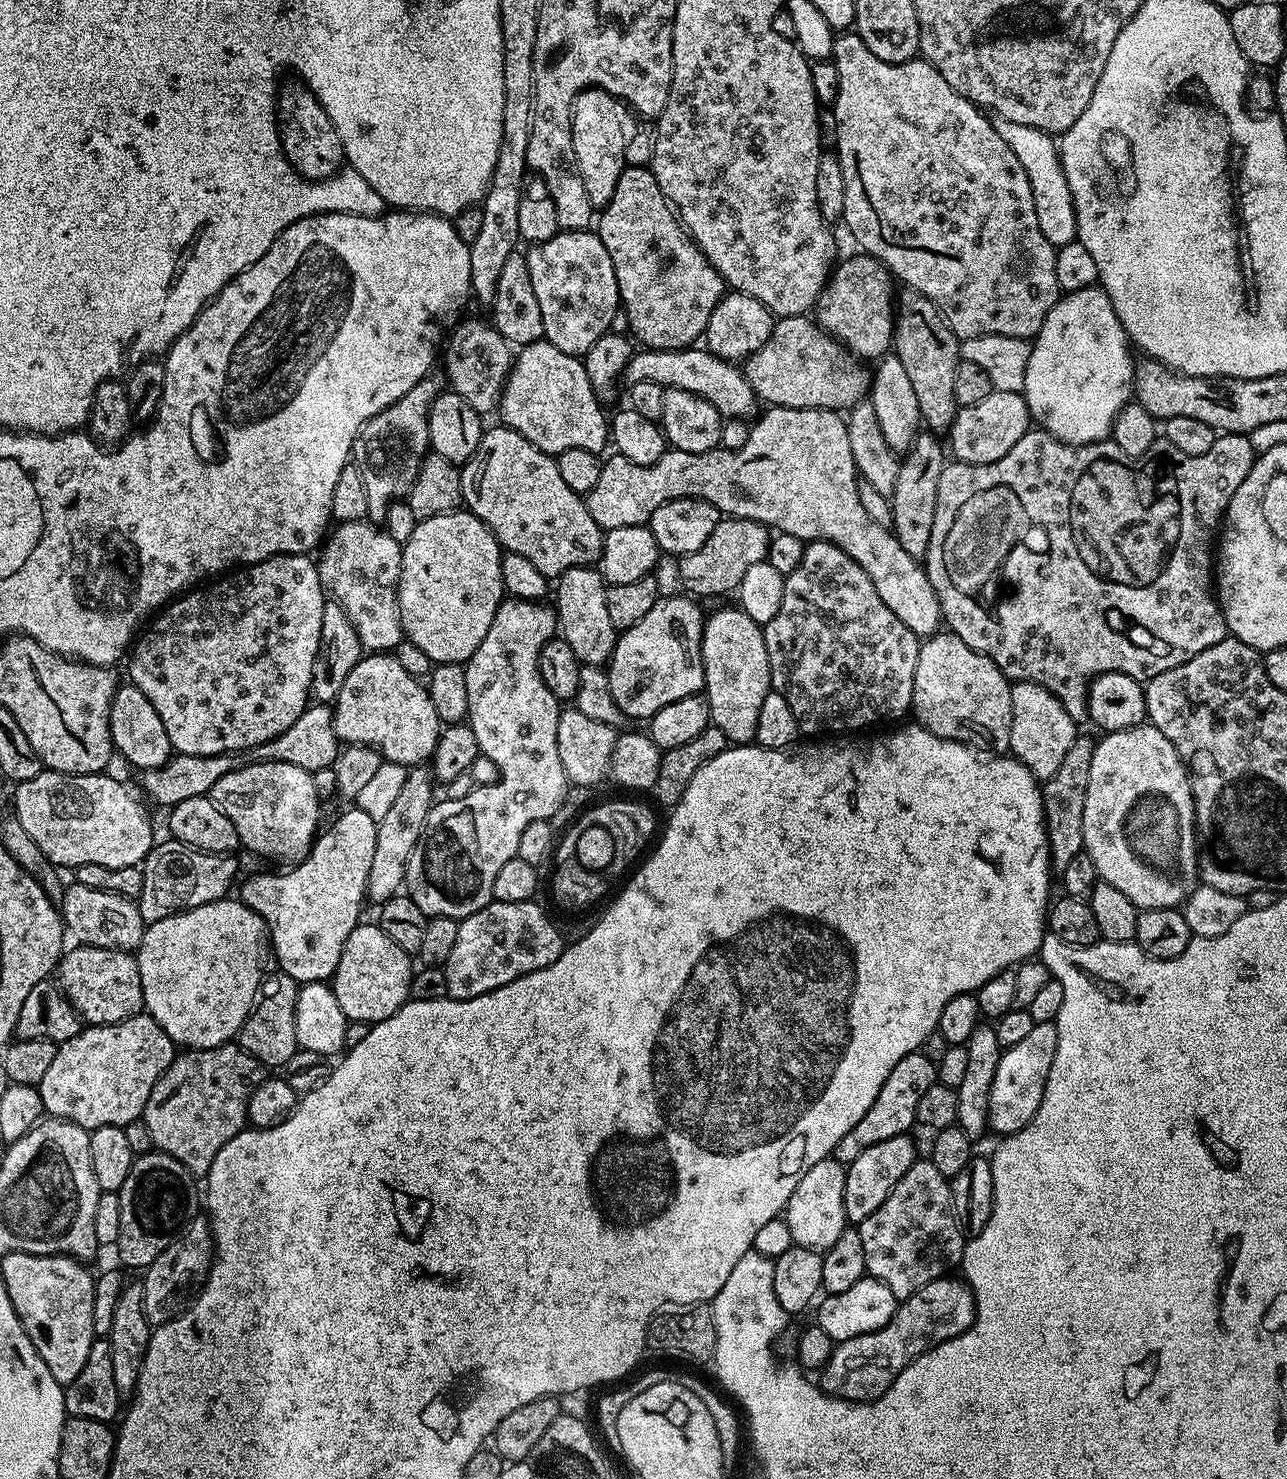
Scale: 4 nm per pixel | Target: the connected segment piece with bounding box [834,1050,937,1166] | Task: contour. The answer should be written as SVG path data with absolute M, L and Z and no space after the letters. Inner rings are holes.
M908 1051L900 1058L898 1066L894 1066L890 1074L886 1074L886 1082L882 1082L882 1090L878 1090L878 1098L874 1098L870 1110L866 1110L866 1114L858 1118L850 1134L846 1134L842 1142L838 1142L834 1159L839 1164L847 1166L869 1146L874 1146L878 1142L886 1142L886 1138L905 1135L909 1131L908 1127L916 1124L916 1111L922 1094L926 1094L926 1090L930 1090L930 1086L934 1083L937 1083L936 1065L932 1063L932 1060L926 1058L923 1051Z

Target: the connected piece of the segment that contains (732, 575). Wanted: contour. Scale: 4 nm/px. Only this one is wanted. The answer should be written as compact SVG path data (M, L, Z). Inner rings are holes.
M735 518L720 519L718 526L714 526L714 534L706 538L700 549L679 557L680 584L685 588L681 589L696 598L735 593L746 570L755 563L767 561L769 539L770 529L766 524Z

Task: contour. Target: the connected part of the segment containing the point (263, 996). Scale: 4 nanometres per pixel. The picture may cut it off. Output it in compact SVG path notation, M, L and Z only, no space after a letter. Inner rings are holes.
M279 970L269 971L261 982L249 1016L239 1030L240 1047L269 1069L284 1066L300 1048L295 1032L295 1003L298 1002L300 987L294 978L290 978L290 974Z

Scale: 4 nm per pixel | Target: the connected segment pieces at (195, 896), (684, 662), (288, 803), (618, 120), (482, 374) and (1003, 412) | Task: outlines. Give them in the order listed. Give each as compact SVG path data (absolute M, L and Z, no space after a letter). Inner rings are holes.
M171 838L165 840L165 844L157 843L149 850L142 865L144 877L138 907L145 925L225 899L231 893L228 891L232 888L232 879L240 868L235 855L216 856L212 852L200 852L197 848L179 844Z
M665 595L657 600L638 626L623 629L616 637L614 654L606 671L610 678L610 694L625 717L632 719L633 716L647 722L662 710L662 706L704 691L702 638L706 616L700 613L695 599L679 595Z
M257 762L245 764L243 768L235 768L233 772L214 782L210 795L218 810L222 810L222 814L226 814L230 822L234 822L234 830L238 830L241 845L260 856L269 856L272 860L292 860L288 862L303 860L311 850L321 827L322 798L318 790L314 790L312 773L290 762Z
M586 88L576 95L576 100L572 103L574 155L577 158L577 170L582 176L593 209L603 210L610 202L610 198L614 198L618 178L626 167L624 163L626 146L637 127L637 117L630 111L628 105L606 90Z
M463 319L451 331L444 348L442 364L444 360L451 389L460 397L466 398L466 402L470 403L476 412L486 416L490 411L493 413L499 405L500 395L512 368L514 352L509 342L498 334L489 321L468 319Z
M993 390L982 402L960 408L952 427L946 433L947 443L957 461L961 464L989 464L998 462L1030 430L1028 407L1021 393L1004 393Z

